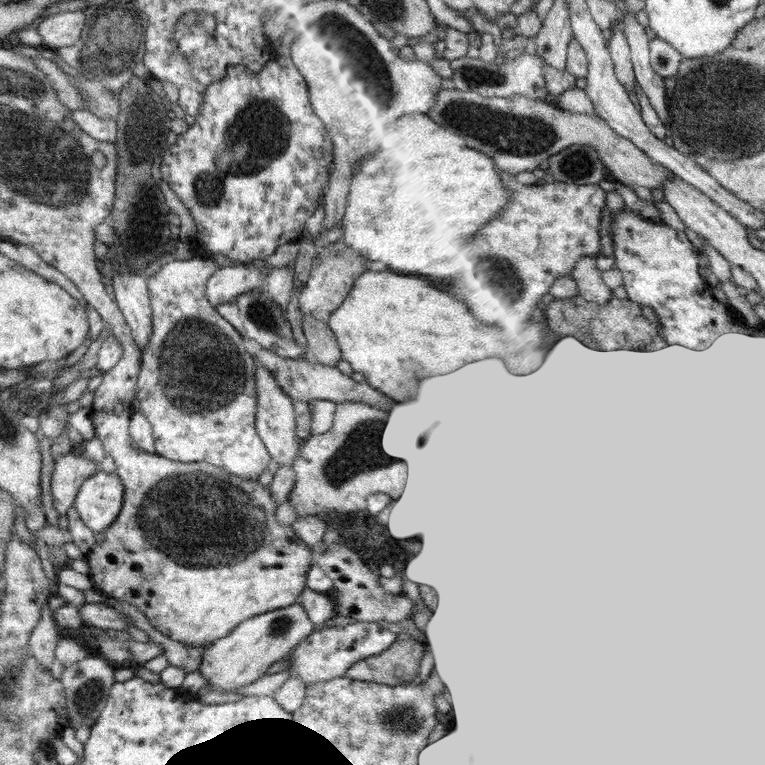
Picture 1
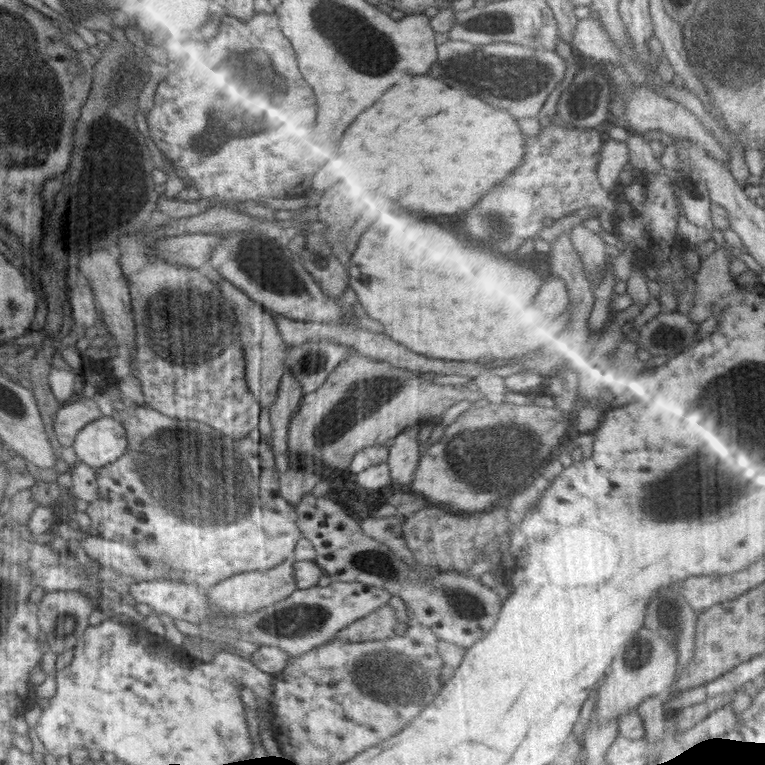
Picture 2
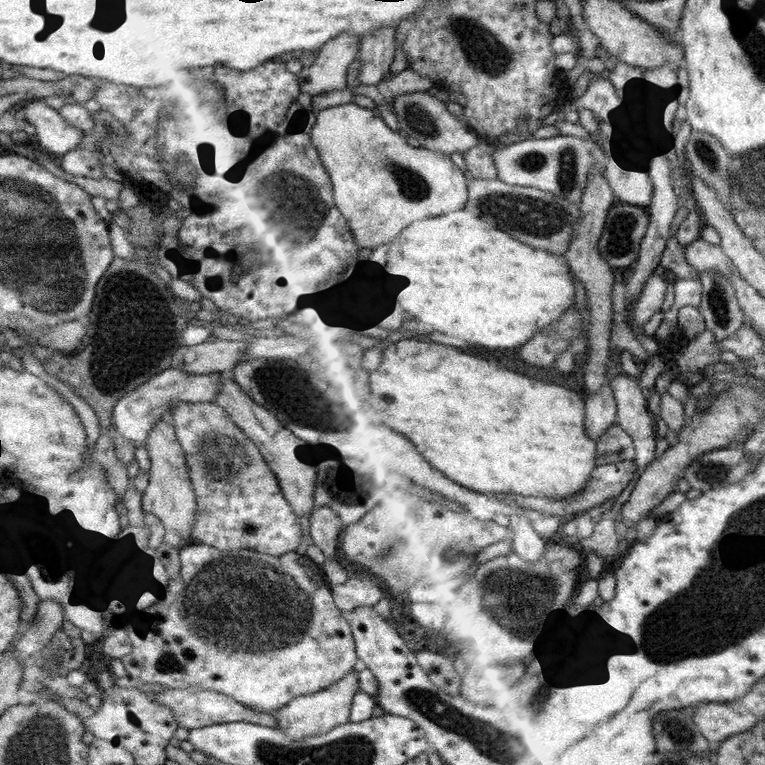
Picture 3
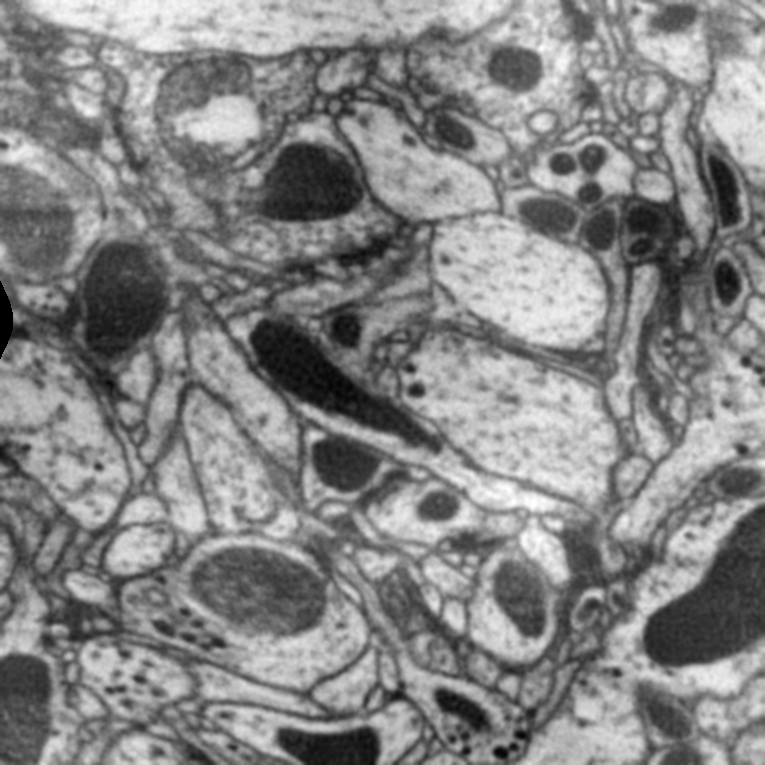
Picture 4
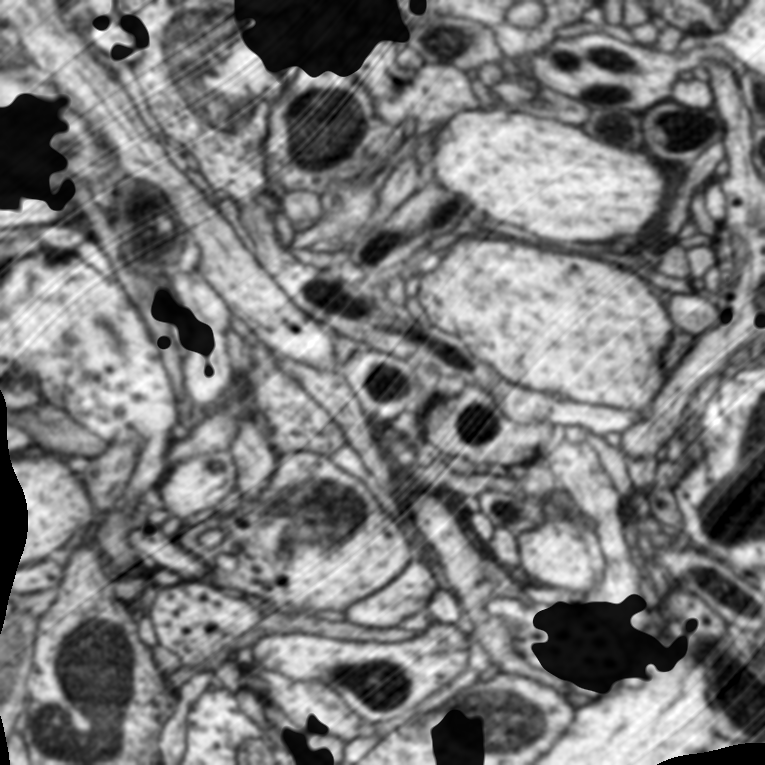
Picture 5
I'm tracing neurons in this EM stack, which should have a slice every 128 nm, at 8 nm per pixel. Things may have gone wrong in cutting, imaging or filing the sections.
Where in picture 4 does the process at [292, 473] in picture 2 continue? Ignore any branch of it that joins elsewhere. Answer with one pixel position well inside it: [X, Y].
[376, 565]

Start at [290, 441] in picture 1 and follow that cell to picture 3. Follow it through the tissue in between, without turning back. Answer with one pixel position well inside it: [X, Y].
[299, 472]

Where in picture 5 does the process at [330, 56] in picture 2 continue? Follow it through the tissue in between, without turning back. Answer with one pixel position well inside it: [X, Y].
[427, 93]

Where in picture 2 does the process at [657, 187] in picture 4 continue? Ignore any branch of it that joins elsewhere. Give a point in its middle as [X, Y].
[590, 39]

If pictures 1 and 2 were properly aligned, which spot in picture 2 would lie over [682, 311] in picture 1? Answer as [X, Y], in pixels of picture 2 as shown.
[662, 261]

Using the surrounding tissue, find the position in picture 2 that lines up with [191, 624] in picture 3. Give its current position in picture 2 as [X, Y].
[155, 483]

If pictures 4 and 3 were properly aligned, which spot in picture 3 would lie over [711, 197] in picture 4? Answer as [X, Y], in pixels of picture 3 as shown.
[704, 196]

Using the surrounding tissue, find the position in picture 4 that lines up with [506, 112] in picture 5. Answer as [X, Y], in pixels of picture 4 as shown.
[525, 222]

